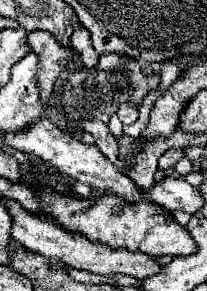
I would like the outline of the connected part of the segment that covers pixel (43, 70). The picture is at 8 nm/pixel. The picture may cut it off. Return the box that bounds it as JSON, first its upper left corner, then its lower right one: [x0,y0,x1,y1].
[29,31,75,105]

